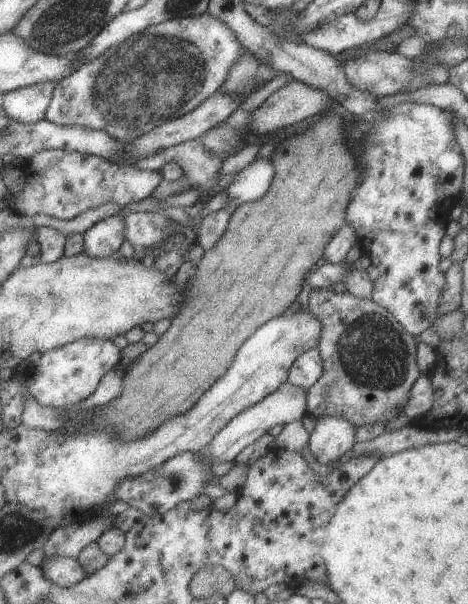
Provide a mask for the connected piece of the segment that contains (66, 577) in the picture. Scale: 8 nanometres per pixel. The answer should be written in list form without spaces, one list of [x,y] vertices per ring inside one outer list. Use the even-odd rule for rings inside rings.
[[[52,556],[50,560],[45,558],[40,568],[48,576],[48,580],[62,587],[74,586],[86,580],[88,576],[80,562],[72,558],[60,558],[60,556]]]

